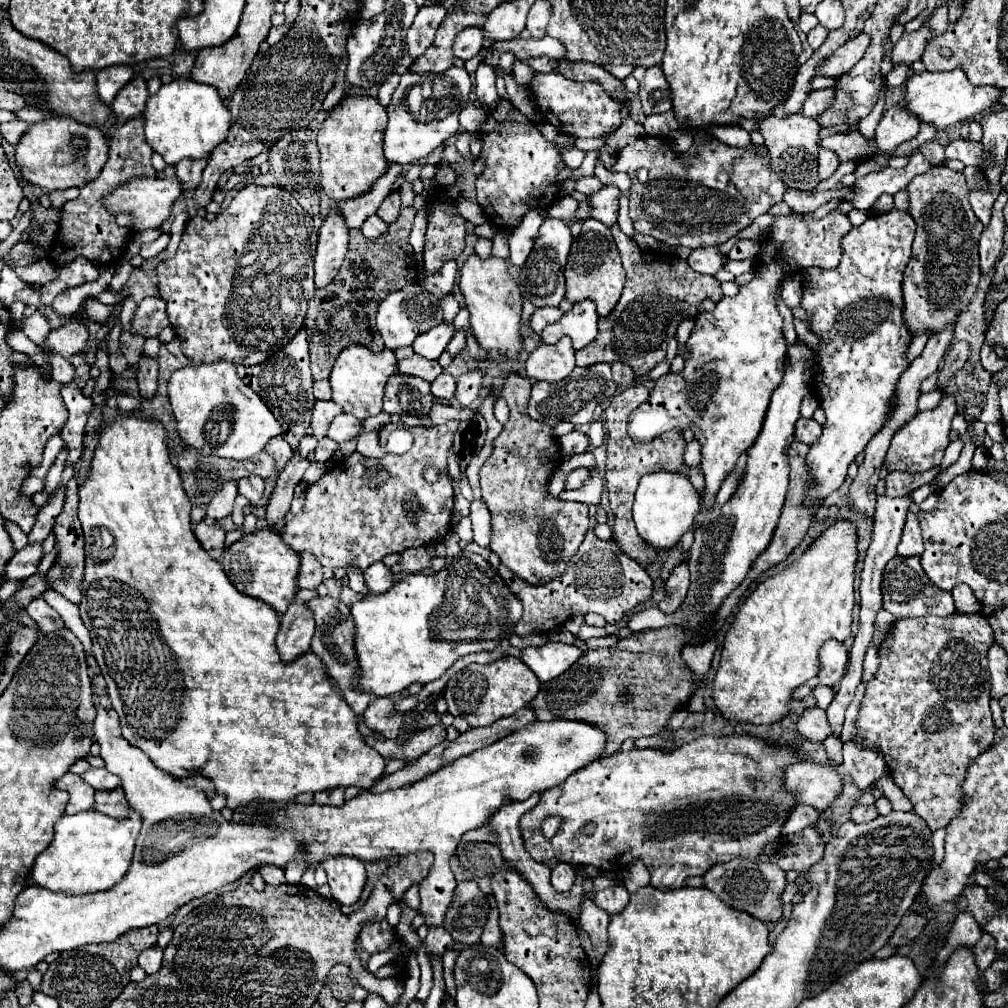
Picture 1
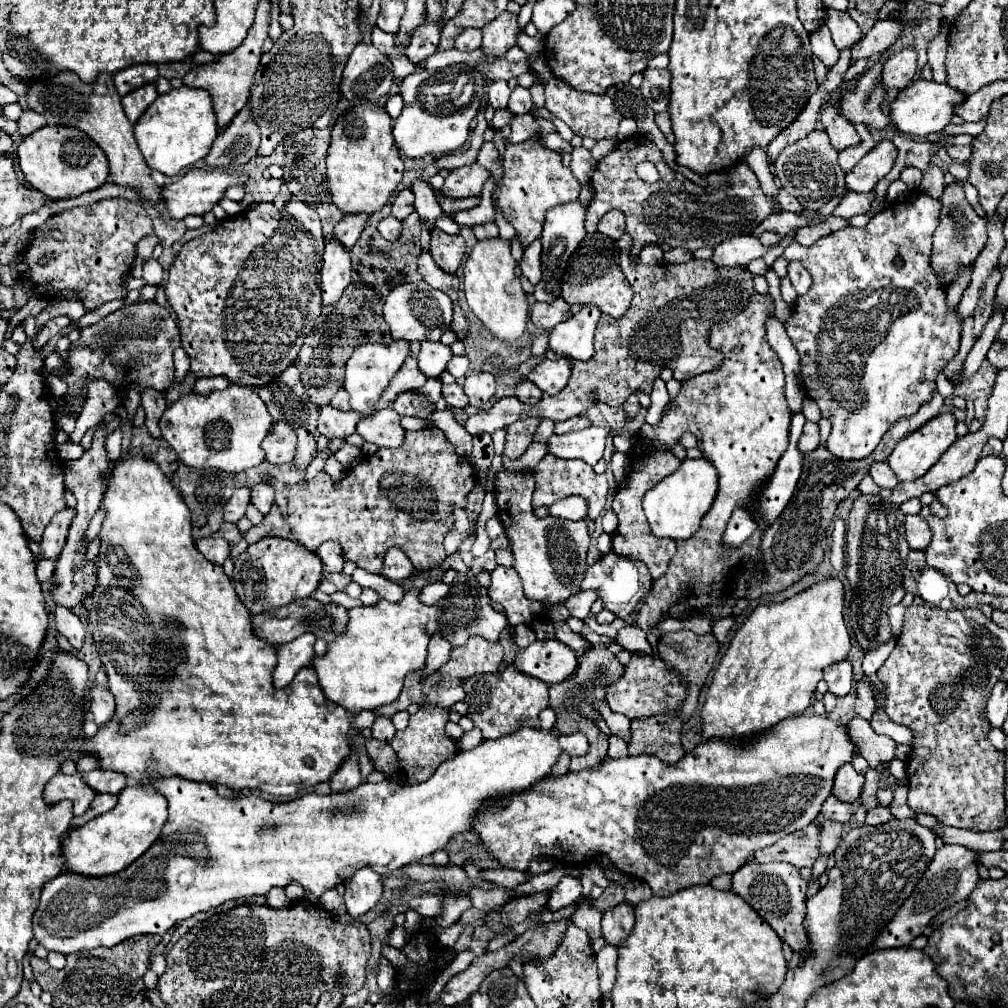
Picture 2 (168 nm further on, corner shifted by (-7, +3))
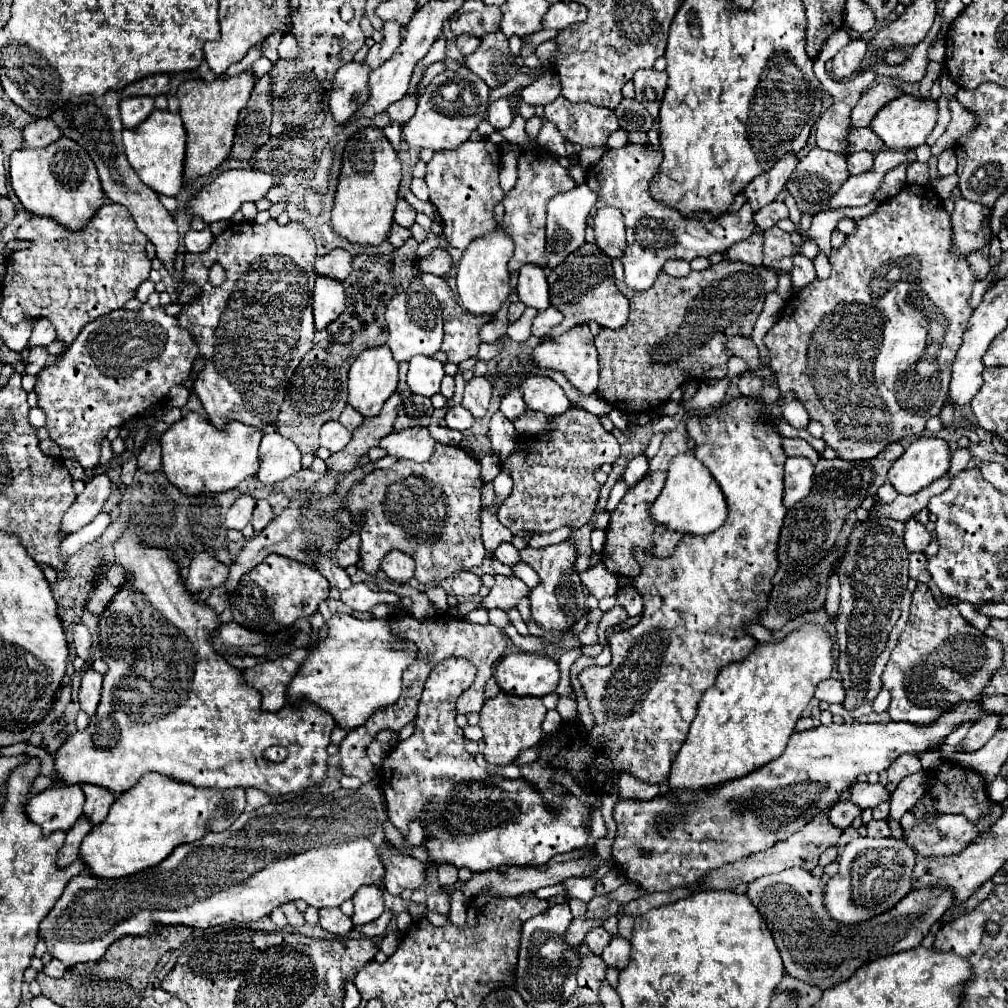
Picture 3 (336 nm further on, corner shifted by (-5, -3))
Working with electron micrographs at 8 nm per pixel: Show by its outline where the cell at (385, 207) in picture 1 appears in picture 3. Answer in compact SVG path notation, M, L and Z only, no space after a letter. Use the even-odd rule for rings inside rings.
M400 200L396 204L396 212L394 212L394 222L404 226L404 228L410 228L414 224L414 218L416 218L416 210L406 202L406 200Z

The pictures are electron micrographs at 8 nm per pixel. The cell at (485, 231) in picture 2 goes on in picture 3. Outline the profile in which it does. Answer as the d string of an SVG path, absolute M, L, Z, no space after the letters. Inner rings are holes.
M488 138L478 142L464 142L456 150L434 152L432 164L426 168L426 184L430 188L430 202L438 208L442 218L444 236L456 248L466 248L474 238L492 232L498 224L494 220L494 204L504 198L504 192L498 184L500 152L498 146ZM484 222L484 228L472 228Z

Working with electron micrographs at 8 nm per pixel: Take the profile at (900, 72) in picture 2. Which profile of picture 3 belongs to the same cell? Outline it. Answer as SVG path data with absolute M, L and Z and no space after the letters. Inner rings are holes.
M874 84L870 90L866 90L862 94L858 104L854 106L852 116L850 116L850 120L852 120L850 126L854 126L854 128L868 126L874 120L874 116L880 112L880 108L898 96L902 96L900 88L896 88L892 84Z

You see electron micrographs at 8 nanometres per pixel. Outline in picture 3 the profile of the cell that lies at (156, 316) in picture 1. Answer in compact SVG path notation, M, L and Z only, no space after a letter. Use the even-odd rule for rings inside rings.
M144 304L142 308L134 310L114 310L106 316L100 316L98 320L86 324L80 332L80 336L70 344L70 348L60 356L58 362L44 368L38 374L36 382L36 394L38 394L38 406L46 412L46 426L50 430L50 438L60 448L74 450L74 458L80 462L84 470L94 468L100 460L100 440L106 436L106 432L112 426L122 426L132 416L142 414L142 410L148 410L150 406L156 406L168 396L168 390L174 384L182 384L192 370L194 358L198 356L198 346L192 340L190 332L178 328L176 318L168 316L162 308L150 308ZM78 354L86 356L84 362L74 362L74 356ZM74 366L76 372L80 370L86 384L90 388L74 388ZM130 382L140 382L140 388L128 388Z

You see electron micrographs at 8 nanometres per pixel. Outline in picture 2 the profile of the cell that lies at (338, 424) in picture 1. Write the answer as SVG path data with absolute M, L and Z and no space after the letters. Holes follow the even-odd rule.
M388 408L362 418L356 426L356 432L366 442L374 442L378 448L398 448L404 442L406 430L400 424L400 416Z

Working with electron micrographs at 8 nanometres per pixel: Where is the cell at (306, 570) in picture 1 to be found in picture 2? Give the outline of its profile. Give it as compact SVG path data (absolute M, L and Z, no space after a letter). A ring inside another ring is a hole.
M324 542L316 554L320 556L322 564L324 564L324 570L328 572L342 572L344 568L344 552L340 548L338 542Z

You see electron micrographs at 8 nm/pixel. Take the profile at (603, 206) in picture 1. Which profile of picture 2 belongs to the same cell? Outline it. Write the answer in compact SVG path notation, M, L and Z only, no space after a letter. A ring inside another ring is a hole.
M610 210L598 224L598 232L612 240L618 240L624 234L624 228L624 214L620 210Z

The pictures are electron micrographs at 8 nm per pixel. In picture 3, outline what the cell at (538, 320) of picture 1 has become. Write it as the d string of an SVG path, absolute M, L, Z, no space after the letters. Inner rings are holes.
M546 308L542 312L538 312L538 316L534 318L534 324L532 324L532 334L538 336L538 338L544 338L554 326L558 326L560 322L564 320L564 316L554 308Z

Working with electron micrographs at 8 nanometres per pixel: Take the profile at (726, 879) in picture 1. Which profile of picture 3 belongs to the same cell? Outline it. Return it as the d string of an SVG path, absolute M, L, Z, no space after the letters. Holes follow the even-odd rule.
M790 868L776 874L766 874L760 880L750 882L746 890L746 896L758 908L774 936L786 972L822 990L848 980L866 962L920 946L930 926L954 904L950 888L936 884L930 888L912 890L898 902L898 906L882 916L876 916L874 920L844 926L830 920L828 912L824 910L824 886L826 884L808 870Z

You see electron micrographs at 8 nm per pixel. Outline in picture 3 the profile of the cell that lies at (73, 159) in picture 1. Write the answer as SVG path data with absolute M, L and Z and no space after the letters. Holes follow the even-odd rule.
M62 136L46 148L20 148L10 156L10 184L26 210L40 216L52 216L62 226L80 230L88 218L104 204L104 192L98 172L88 152L74 140Z

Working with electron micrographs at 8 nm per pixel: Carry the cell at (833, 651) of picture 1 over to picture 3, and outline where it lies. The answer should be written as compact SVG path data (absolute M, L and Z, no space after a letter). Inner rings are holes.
M828 678L828 680L822 680L818 686L816 686L816 698L818 700L824 700L828 704L842 704L842 700L846 698L846 688L842 684L842 680L834 680L834 678Z

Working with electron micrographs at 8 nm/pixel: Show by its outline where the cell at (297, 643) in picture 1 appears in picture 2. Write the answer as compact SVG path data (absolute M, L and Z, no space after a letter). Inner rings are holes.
M302 634L294 642L288 642L288 646L278 646L276 656L278 664L274 668L274 688L288 686L300 668L310 666L314 658L314 634Z

